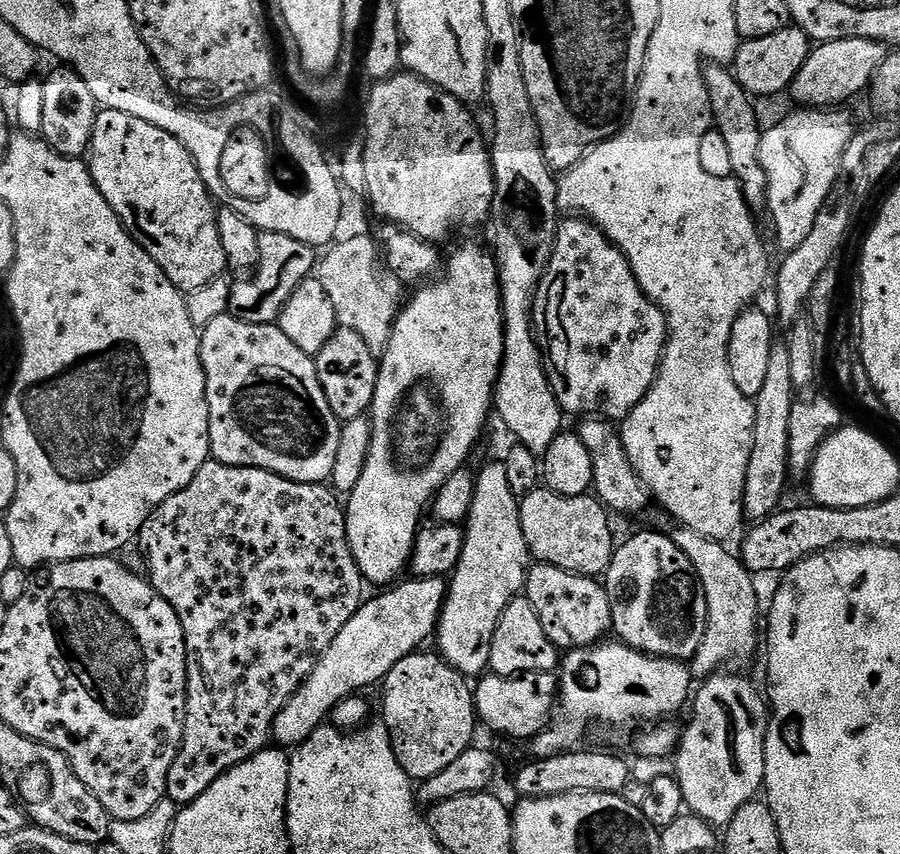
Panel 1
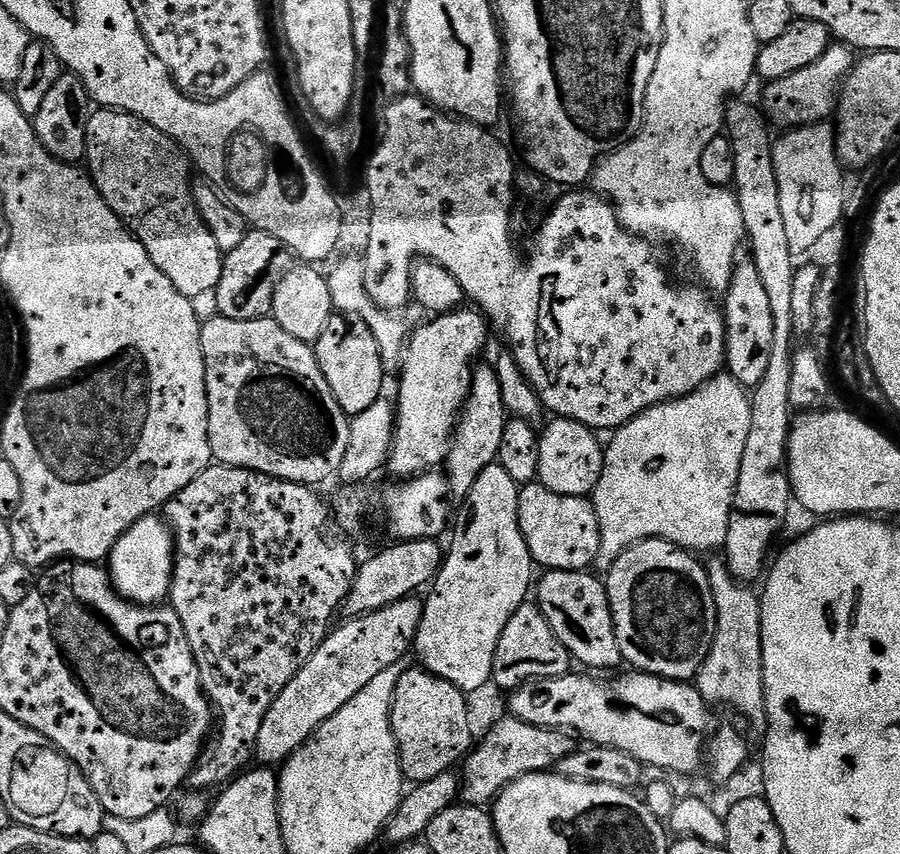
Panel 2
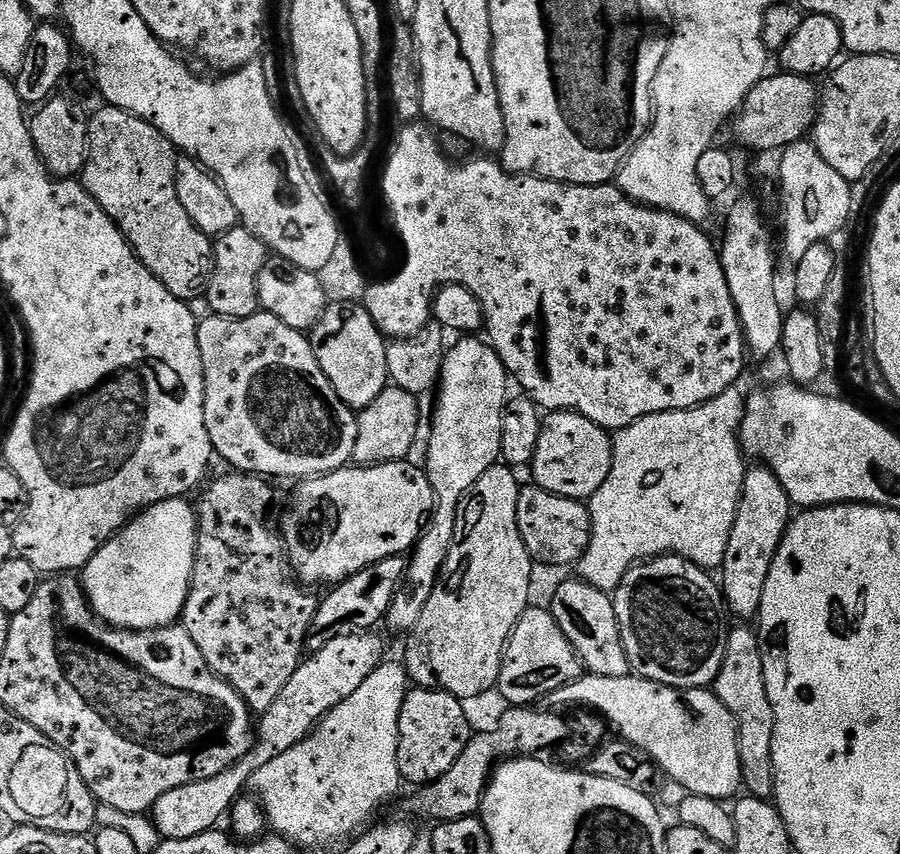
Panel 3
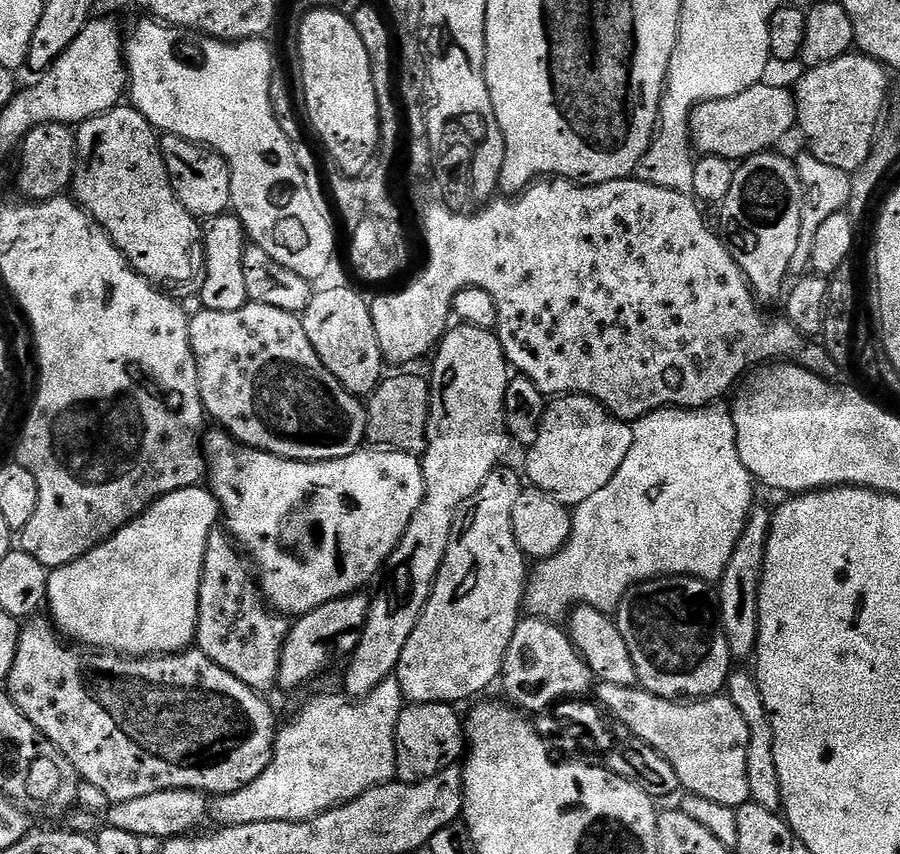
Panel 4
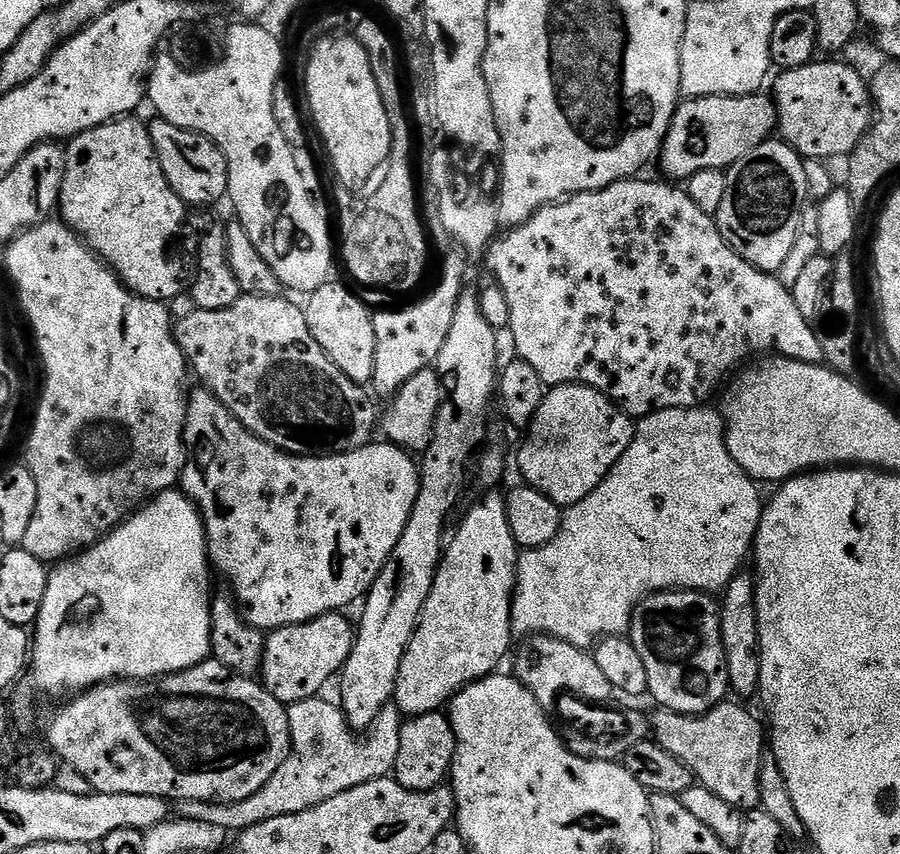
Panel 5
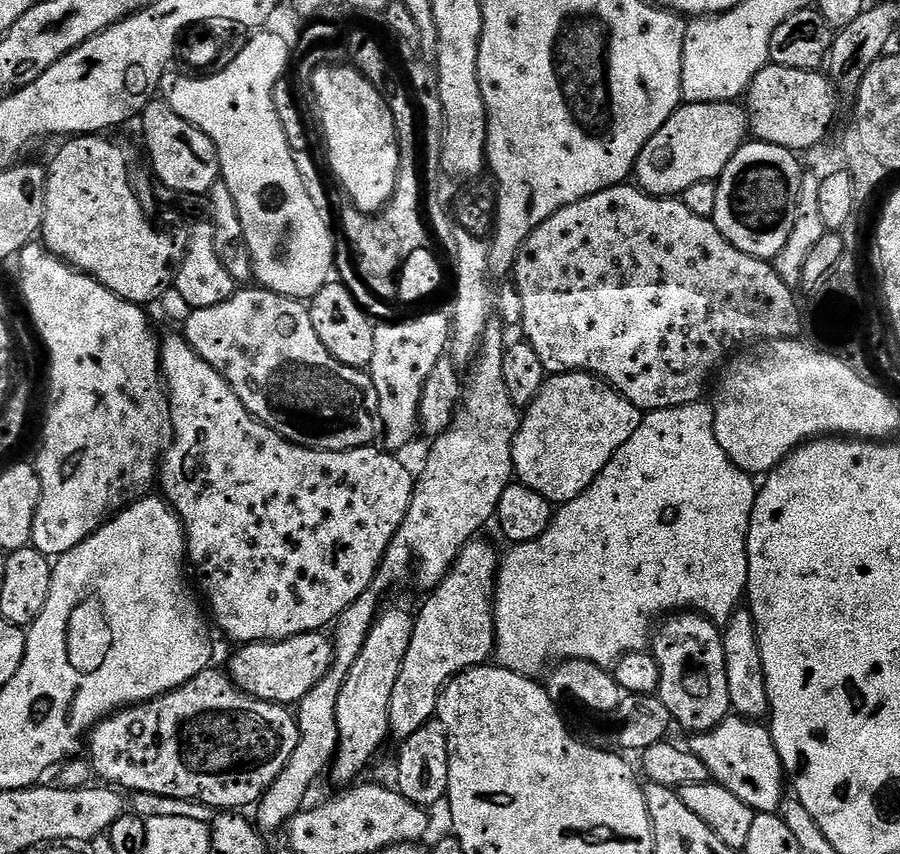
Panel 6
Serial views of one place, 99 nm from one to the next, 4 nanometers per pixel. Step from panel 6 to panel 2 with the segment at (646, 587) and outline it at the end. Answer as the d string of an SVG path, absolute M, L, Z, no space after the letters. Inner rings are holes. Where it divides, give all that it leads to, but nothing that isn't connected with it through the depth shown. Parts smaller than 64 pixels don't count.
M721 374L706 382L697 392L691 392L677 400L667 400L664 404L656 404L653 408L647 408L642 414L638 414L628 424L615 429L611 433L612 441L607 441L604 449L604 469L600 475L600 481L595 490L590 494L594 510L598 514L598 526L600 527L600 559L601 569L612 567L612 561L618 559L630 546L634 546L639 540L669 540L693 554L700 552L712 552L723 549L726 542L726 530L730 526L730 514L732 505L736 503L736 483L738 482L738 470L742 466L742 450L746 450L746 434L750 434L750 414L752 413L752 401L749 393L732 376Z

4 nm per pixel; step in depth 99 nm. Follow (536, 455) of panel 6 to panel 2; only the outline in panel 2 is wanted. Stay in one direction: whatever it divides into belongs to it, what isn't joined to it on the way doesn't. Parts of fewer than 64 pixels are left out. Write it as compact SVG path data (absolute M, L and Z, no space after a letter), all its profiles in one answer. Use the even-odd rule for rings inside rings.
M549 419L548 429L539 433L538 483L563 496L587 497L598 486L604 469L605 445L593 429L576 420Z

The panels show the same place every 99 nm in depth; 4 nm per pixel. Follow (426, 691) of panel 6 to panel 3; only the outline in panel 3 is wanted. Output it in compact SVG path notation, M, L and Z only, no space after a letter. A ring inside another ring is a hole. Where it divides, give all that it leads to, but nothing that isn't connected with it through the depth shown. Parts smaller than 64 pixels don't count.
M497 462L490 466L490 470L486 470L486 474L482 474L482 478L478 478L478 482L474 482L474 486L470 486L462 498L456 512L454 542L450 546L444 569L436 578L436 585L426 606L422 606L418 622L407 633L408 645L404 648L402 663L413 685L439 688L465 702L471 702L475 696L491 688L493 691L499 685L504 648L518 618L522 618L530 606L531 600L528 599L532 596L534 569L533 558L518 534L518 494L522 484L516 481L512 472L515 471L509 465Z

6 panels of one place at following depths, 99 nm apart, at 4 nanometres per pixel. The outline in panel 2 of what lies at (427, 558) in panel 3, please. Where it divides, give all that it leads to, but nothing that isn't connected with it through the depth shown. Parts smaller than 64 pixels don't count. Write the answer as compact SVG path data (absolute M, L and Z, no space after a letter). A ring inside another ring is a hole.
M495 367L476 368L472 374L471 391L456 425L456 435L452 437L452 449L448 451L446 475L452 491L452 499L462 502L470 494L470 486L486 470L486 466L497 463L502 434L506 423L506 409L502 402L502 386L498 386Z

